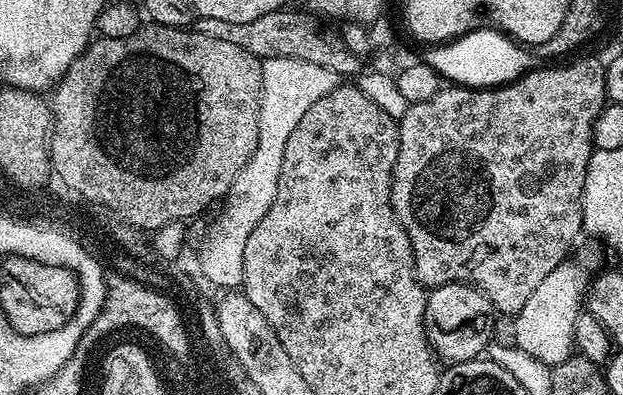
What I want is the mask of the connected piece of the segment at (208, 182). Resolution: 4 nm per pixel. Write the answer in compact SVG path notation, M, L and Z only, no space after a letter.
M141 24L134 36L125 38L101 38L89 42L80 56L70 64L70 68L60 81L56 83L50 94L52 114L57 120L56 164L60 174L83 190L89 198L99 199L114 207L115 217L127 215L132 222L138 223L138 231L155 232L171 222L183 223L186 218L196 218L207 206L216 201L227 199L228 189L238 180L238 172L246 168L246 160L254 156L254 148L258 144L258 116L260 115L260 97L262 96L261 59L255 58L246 48L239 44L230 44L230 40L218 40L214 36L202 36L194 28L178 26L158 26Z

